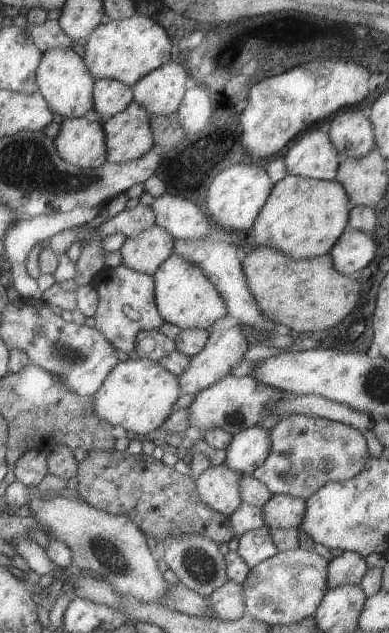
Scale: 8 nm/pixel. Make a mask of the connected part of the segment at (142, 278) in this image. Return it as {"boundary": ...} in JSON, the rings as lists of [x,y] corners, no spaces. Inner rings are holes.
{"boundary":[[[124,264],[113,269],[106,267],[93,277],[92,284],[98,294],[98,307],[95,313],[95,328],[117,350],[129,354],[136,349],[142,335],[159,331],[163,317],[159,314],[154,293],[154,275],[143,274]]]}

